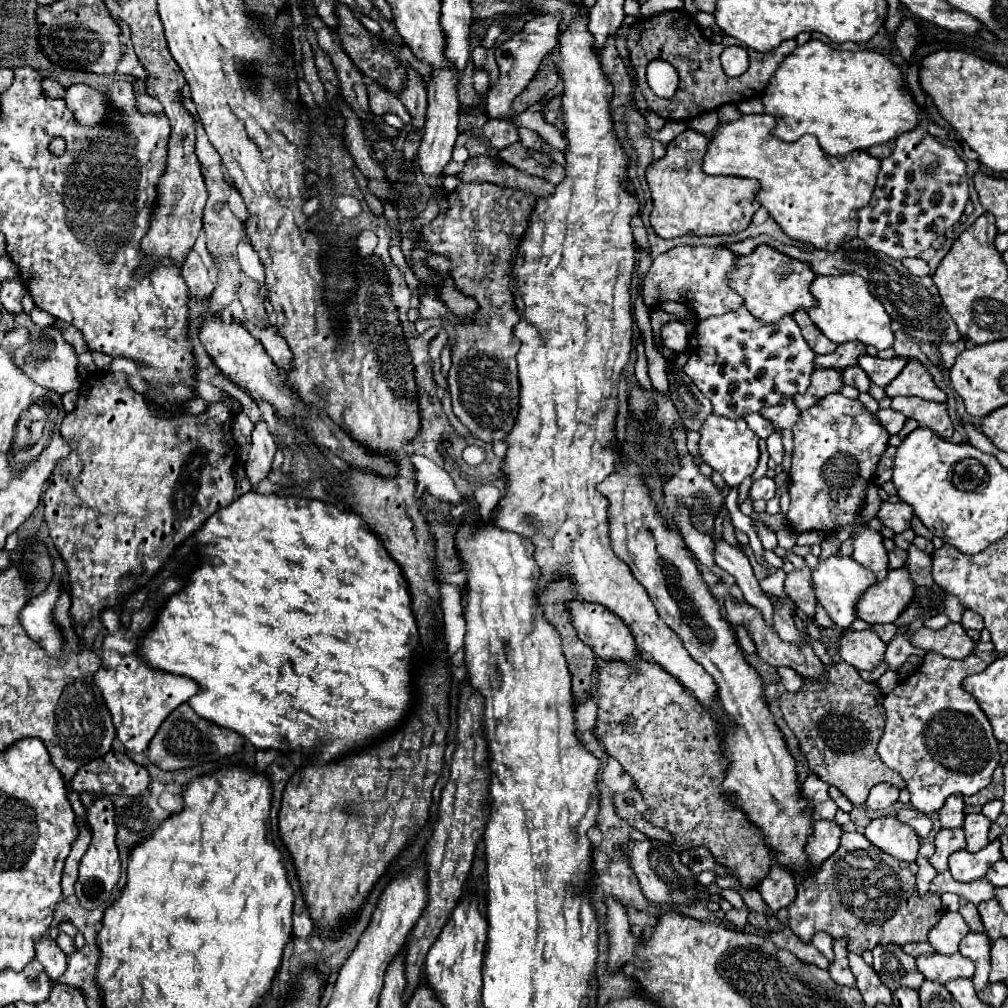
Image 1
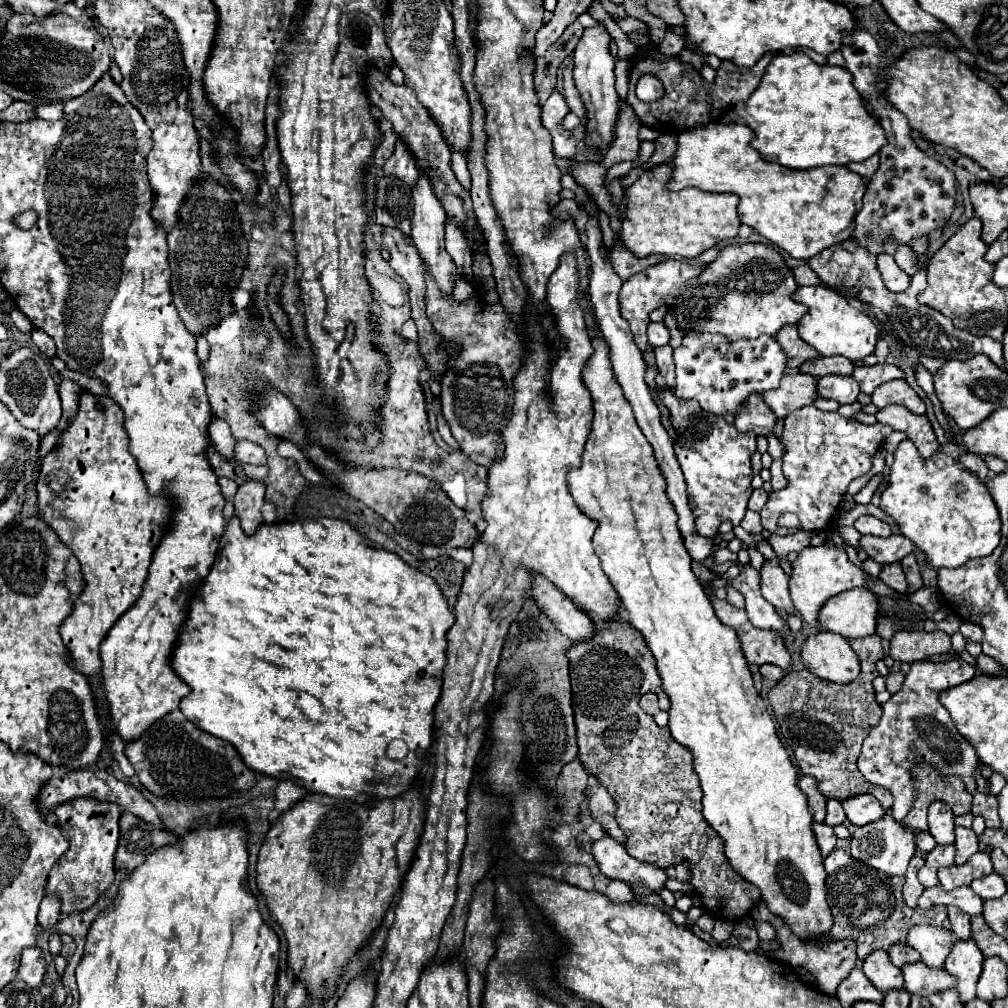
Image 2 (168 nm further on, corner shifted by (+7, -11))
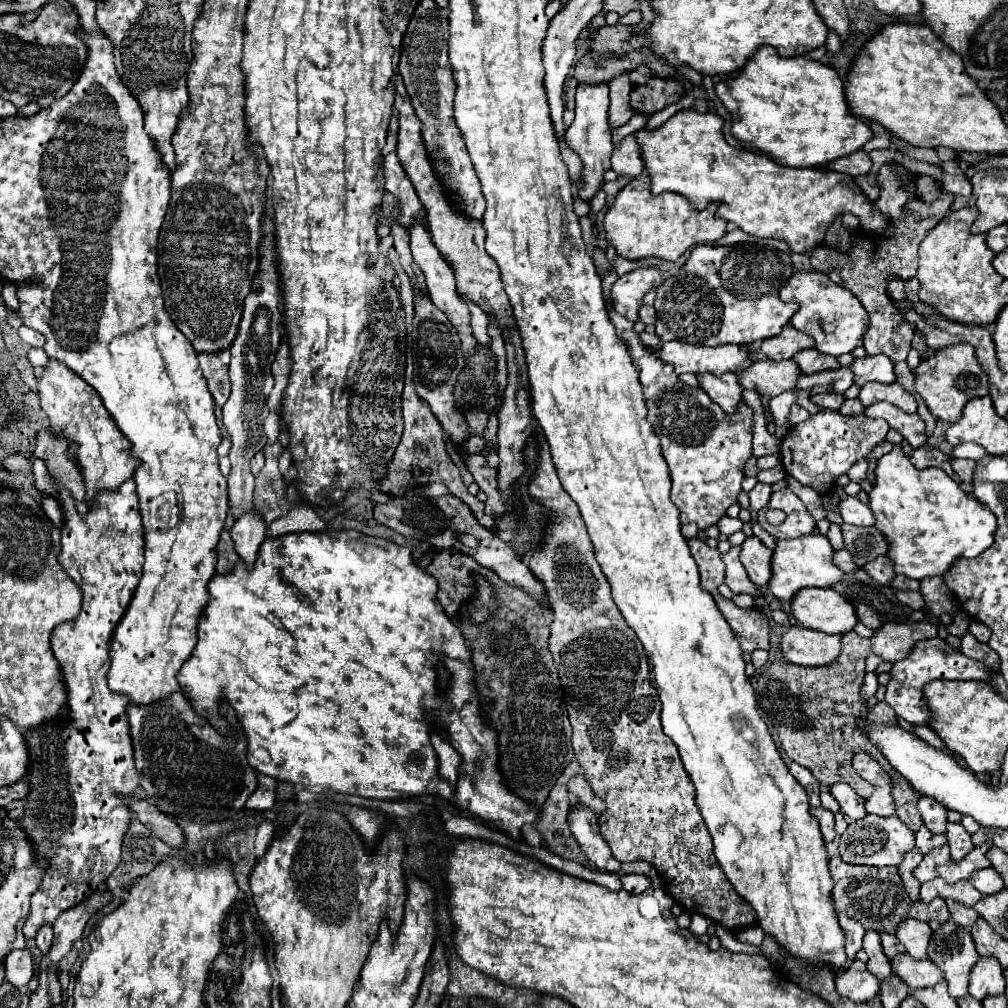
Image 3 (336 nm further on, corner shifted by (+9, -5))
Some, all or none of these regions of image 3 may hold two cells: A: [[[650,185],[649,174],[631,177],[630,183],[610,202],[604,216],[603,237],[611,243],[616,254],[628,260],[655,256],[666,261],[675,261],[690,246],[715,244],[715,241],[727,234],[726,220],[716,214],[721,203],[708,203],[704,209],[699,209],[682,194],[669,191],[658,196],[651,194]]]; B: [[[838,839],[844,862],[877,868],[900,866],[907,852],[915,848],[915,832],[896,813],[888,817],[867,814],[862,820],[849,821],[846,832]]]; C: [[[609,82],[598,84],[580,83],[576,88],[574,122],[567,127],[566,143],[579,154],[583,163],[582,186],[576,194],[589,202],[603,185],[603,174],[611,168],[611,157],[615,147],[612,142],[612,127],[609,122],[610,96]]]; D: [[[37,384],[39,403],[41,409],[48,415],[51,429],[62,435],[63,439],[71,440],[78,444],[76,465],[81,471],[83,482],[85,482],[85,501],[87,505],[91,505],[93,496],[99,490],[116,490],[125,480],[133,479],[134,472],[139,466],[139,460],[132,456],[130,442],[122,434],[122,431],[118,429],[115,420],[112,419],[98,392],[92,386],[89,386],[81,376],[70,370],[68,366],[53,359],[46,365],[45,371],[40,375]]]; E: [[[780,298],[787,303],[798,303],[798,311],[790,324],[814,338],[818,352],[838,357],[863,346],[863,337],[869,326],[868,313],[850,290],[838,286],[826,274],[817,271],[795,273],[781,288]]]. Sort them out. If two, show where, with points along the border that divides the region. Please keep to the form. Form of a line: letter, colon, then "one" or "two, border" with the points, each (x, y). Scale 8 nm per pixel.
A: one
B: one
C: one
D: one
E: one

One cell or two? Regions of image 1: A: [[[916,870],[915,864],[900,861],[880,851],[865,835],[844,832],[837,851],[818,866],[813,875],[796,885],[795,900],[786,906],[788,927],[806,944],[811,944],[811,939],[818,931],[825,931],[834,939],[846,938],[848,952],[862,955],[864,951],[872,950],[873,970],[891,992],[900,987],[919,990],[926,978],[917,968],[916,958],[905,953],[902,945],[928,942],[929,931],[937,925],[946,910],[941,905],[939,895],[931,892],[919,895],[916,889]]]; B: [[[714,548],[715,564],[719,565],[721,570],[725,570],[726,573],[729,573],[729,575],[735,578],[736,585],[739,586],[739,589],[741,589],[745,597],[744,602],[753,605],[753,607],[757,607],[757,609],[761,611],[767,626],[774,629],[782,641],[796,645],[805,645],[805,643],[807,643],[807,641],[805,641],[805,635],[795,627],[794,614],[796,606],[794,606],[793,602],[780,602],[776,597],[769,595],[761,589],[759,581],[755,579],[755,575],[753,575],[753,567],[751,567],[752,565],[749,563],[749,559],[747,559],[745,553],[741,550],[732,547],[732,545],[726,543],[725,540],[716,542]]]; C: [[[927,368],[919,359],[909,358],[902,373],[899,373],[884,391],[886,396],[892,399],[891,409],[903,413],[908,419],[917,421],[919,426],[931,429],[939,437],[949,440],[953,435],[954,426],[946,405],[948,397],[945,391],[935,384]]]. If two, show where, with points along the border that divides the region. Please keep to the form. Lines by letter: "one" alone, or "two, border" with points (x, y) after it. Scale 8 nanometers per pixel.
A: two, border (901, 946), (894, 943), (880, 943), (872, 950)
B: two, border (772, 596), (771, 598), (775, 602), (772, 617), (774, 628)
C: two, border (892, 400), (896, 396), (914, 395), (927, 400), (945, 403)

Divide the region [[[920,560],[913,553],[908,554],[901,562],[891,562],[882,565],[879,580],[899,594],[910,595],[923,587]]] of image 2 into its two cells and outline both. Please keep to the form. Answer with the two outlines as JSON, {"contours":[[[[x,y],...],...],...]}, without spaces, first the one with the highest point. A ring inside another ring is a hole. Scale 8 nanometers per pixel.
{"contours":[[[[913,553],[906,555],[900,562],[906,580],[908,581],[907,595],[916,592],[923,587],[919,563],[920,560],[917,560]]],[[[891,562],[882,565],[880,574],[877,576],[882,583],[899,594],[907,594],[908,581],[902,570],[900,562]]]]}

